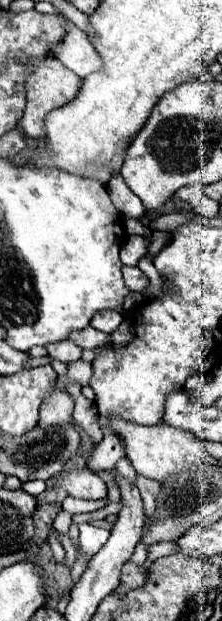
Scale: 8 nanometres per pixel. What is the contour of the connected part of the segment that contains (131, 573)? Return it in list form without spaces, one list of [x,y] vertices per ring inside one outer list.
[[[126,562],[120,568],[120,584],[114,594],[126,594],[128,590],[142,586],[142,582],[146,582],[146,570],[142,570],[138,564]]]

